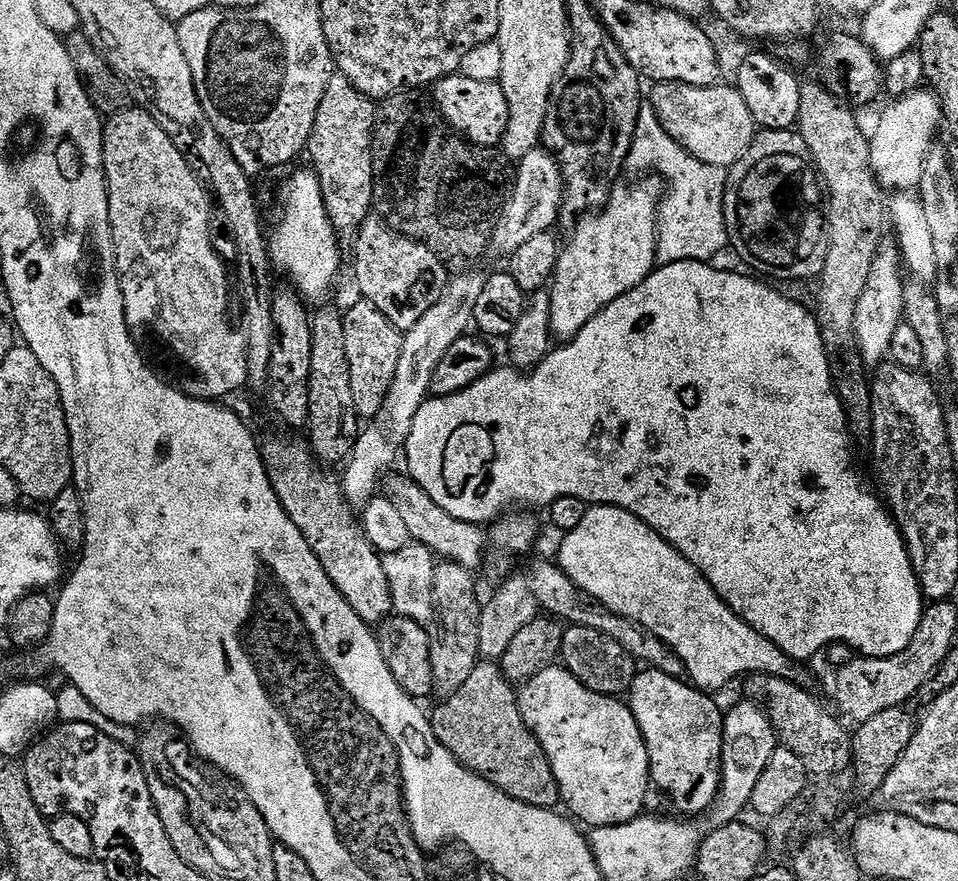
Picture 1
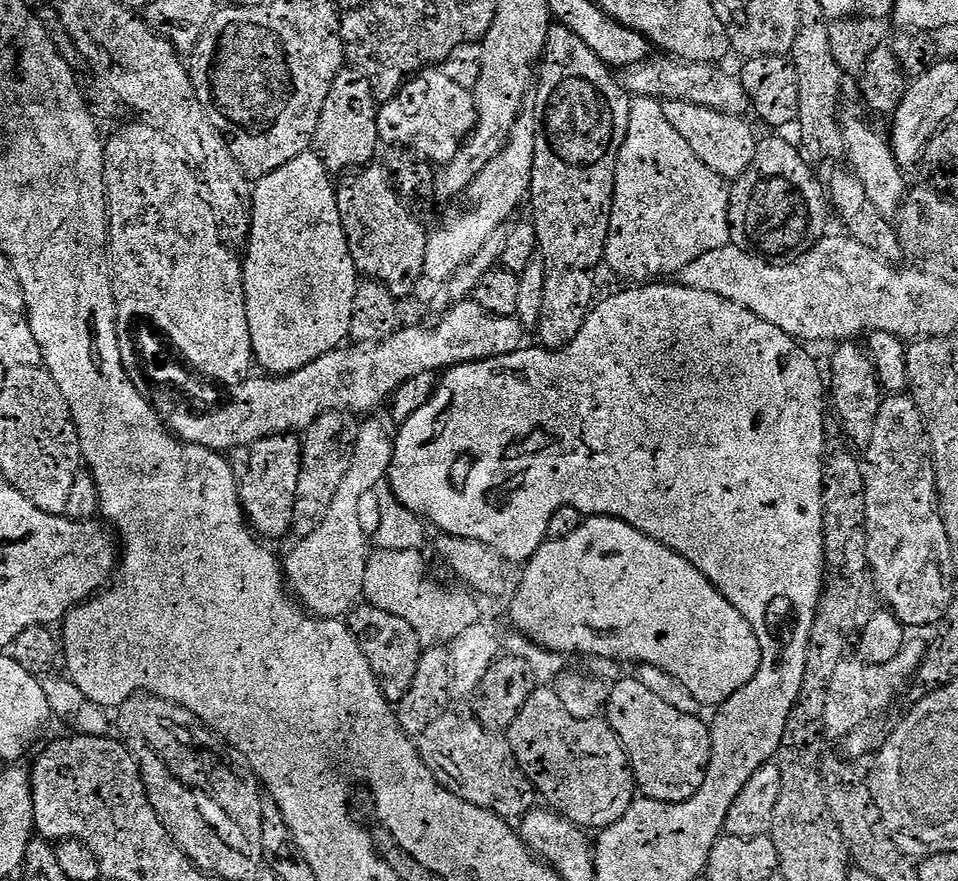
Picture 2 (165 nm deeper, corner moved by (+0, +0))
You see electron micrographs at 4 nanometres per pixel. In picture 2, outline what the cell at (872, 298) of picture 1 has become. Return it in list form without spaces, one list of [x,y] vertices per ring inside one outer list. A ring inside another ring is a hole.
[[[840,342],[835,345],[836,353],[832,356],[832,384],[830,380],[830,408],[836,411],[840,419],[840,428],[853,449],[867,448],[871,435],[874,434],[874,422],[878,418],[882,385],[876,376],[876,367],[872,357],[856,342]]]

